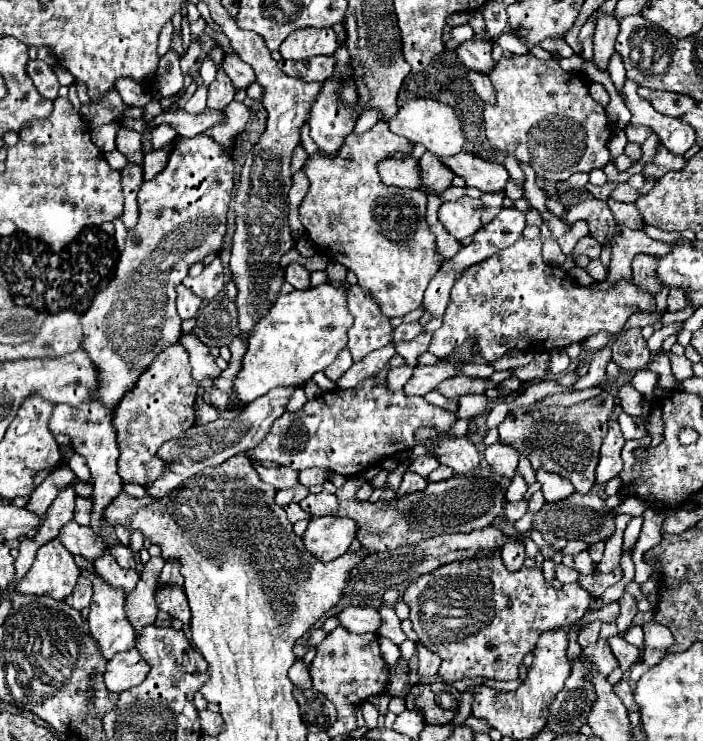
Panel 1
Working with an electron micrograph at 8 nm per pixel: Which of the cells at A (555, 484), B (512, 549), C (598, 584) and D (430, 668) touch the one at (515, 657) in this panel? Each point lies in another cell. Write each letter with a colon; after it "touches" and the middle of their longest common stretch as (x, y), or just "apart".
A: apart
B: touches (506, 567)
C: touches (585, 590)
D: touches (432, 652)

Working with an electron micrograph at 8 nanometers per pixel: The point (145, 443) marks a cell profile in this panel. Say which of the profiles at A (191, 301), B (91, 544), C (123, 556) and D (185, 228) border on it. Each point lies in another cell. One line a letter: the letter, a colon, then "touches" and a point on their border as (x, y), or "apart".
A: apart
B: apart
C: apart
D: touches (120, 401)

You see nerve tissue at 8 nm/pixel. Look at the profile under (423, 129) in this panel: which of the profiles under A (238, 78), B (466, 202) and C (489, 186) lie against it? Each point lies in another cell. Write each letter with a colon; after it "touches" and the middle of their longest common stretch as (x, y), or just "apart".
A: apart
B: apart
C: touches (451, 155)

